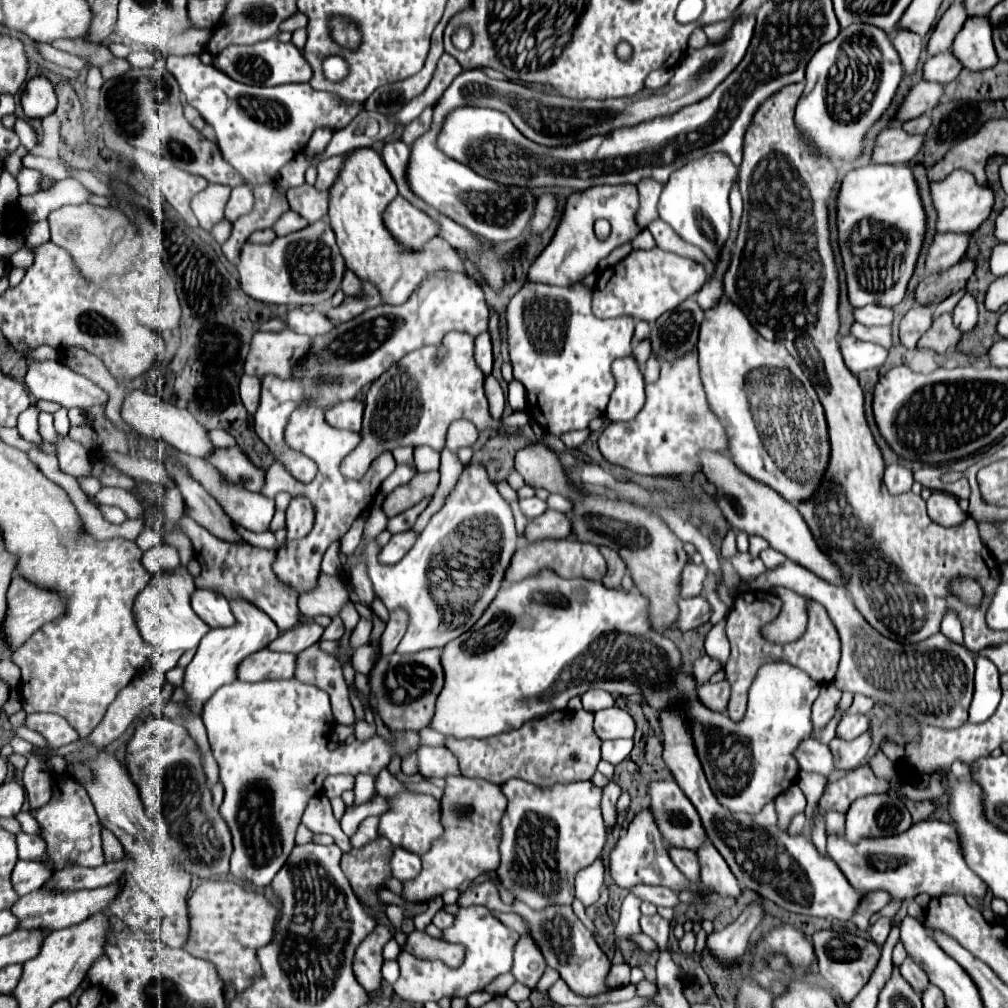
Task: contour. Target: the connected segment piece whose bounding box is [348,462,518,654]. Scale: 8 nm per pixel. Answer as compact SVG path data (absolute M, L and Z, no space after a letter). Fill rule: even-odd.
M470 462L464 466L456 486L444 498L442 508L432 516L418 542L398 564L378 564L378 546L374 539L370 546L366 546L360 560L352 556L348 558L348 566L354 568L358 562L366 562L374 592L382 598L386 608L394 610L402 606L408 610L410 624L396 652L412 654L426 648L442 648L452 638L464 634L464 630L468 630L480 618L482 610L496 596L504 580L508 560L516 548L518 536L508 502L490 480L486 466L480 462ZM430 572L442 572L442 600L434 588ZM454 576L470 576L470 596L462 594L466 590L462 590L462 584L456 582ZM452 588L460 588L460 608L456 608L456 602L450 600Z

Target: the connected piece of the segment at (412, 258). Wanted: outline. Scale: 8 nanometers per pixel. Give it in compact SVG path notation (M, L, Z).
M358 148L344 156L344 166L338 178L334 180L328 198L330 226L336 234L346 266L350 266L350 270L354 270L358 278L372 280L372 284L380 290L386 304L406 302L412 290L424 278L424 274L432 270L450 268L464 272L462 260L446 240L434 238L422 254L414 254L412 250L400 246L392 238L392 234L388 234L382 222L382 212L396 194L396 182L388 174L382 156L374 148Z

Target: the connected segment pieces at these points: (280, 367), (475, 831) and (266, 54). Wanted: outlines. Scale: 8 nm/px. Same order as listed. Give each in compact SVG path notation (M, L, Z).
M286 328L282 332L256 332L244 372L248 376L264 378L268 374L278 378L292 378L300 358L310 350L312 338L296 334Z
M448 776L442 798L444 836L421 856L422 870L414 880L403 883L402 898L410 902L426 902L434 892L458 888L464 880L474 880L480 874L494 872L500 862L498 836L504 810L506 798L500 786L466 776Z
M276 38L252 46L228 46L214 58L214 66L232 80L252 86L280 86L290 82L308 82L312 78L312 66L306 62L302 52L292 42L282 44Z

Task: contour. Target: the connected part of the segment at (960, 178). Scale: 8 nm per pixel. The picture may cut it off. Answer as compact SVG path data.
M956 170L956 172L948 174L944 180L932 182L930 196L932 196L934 210L936 210L936 234L974 232L988 218L988 214L994 206L994 192L988 186L984 186L984 188L976 186L976 180L972 180L972 176L964 170Z

